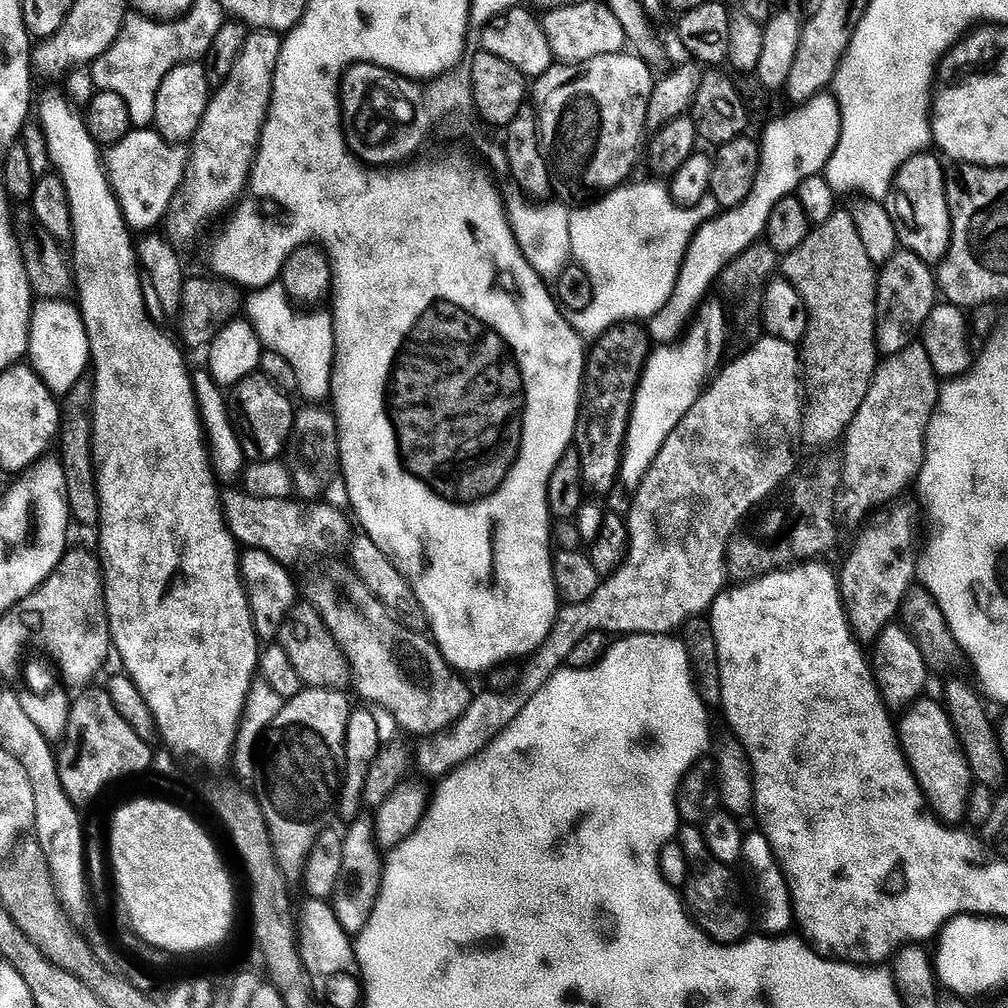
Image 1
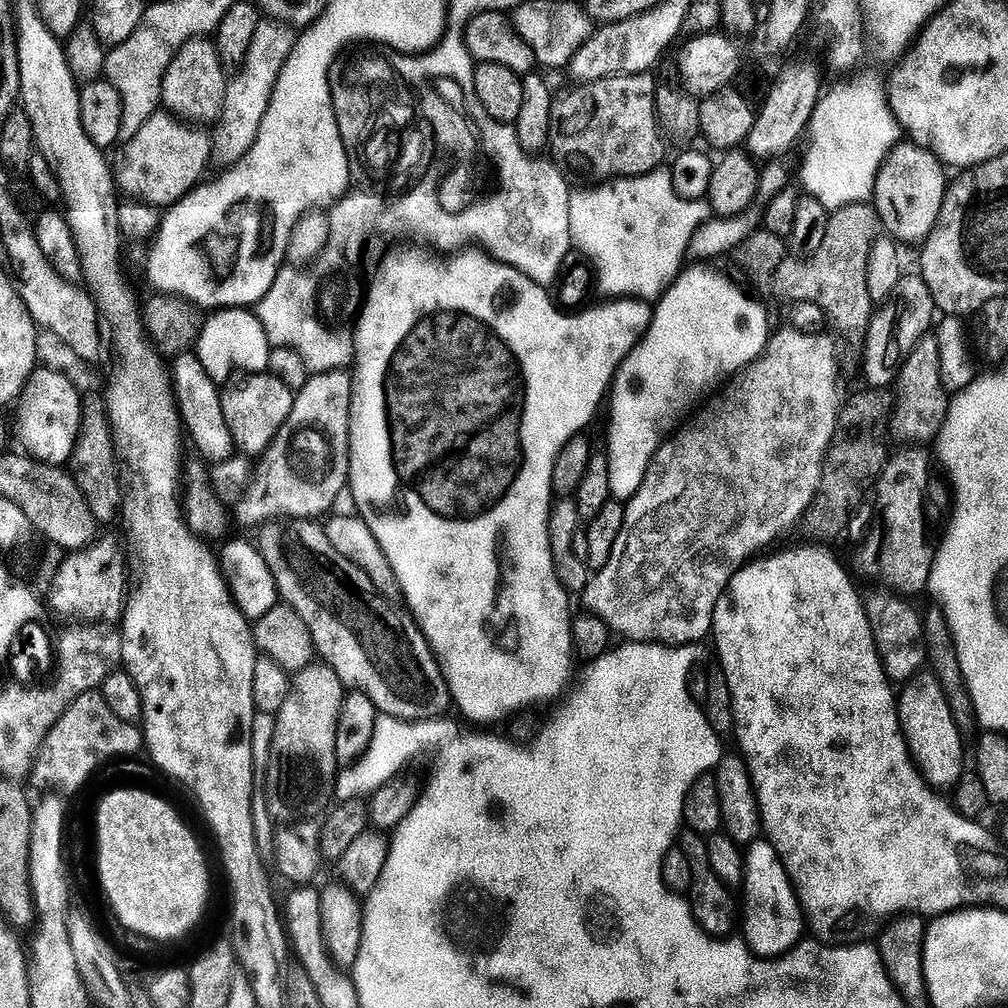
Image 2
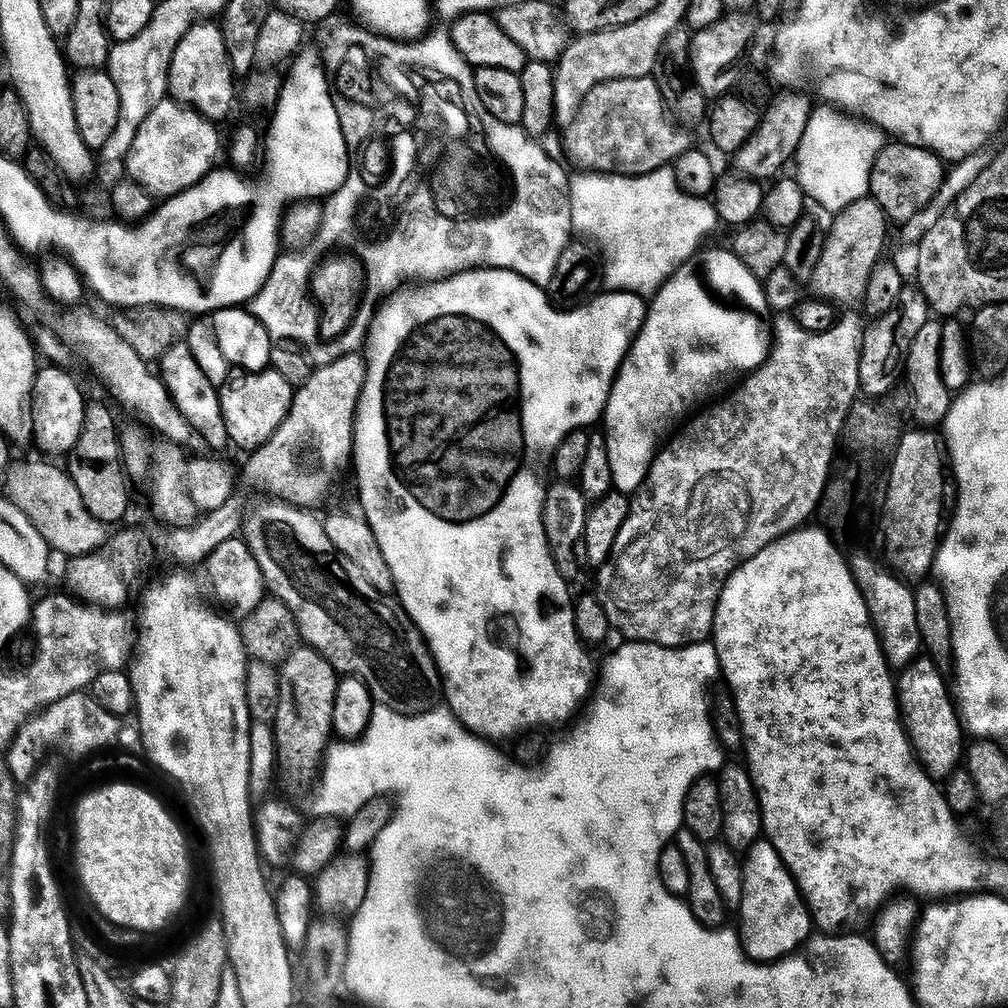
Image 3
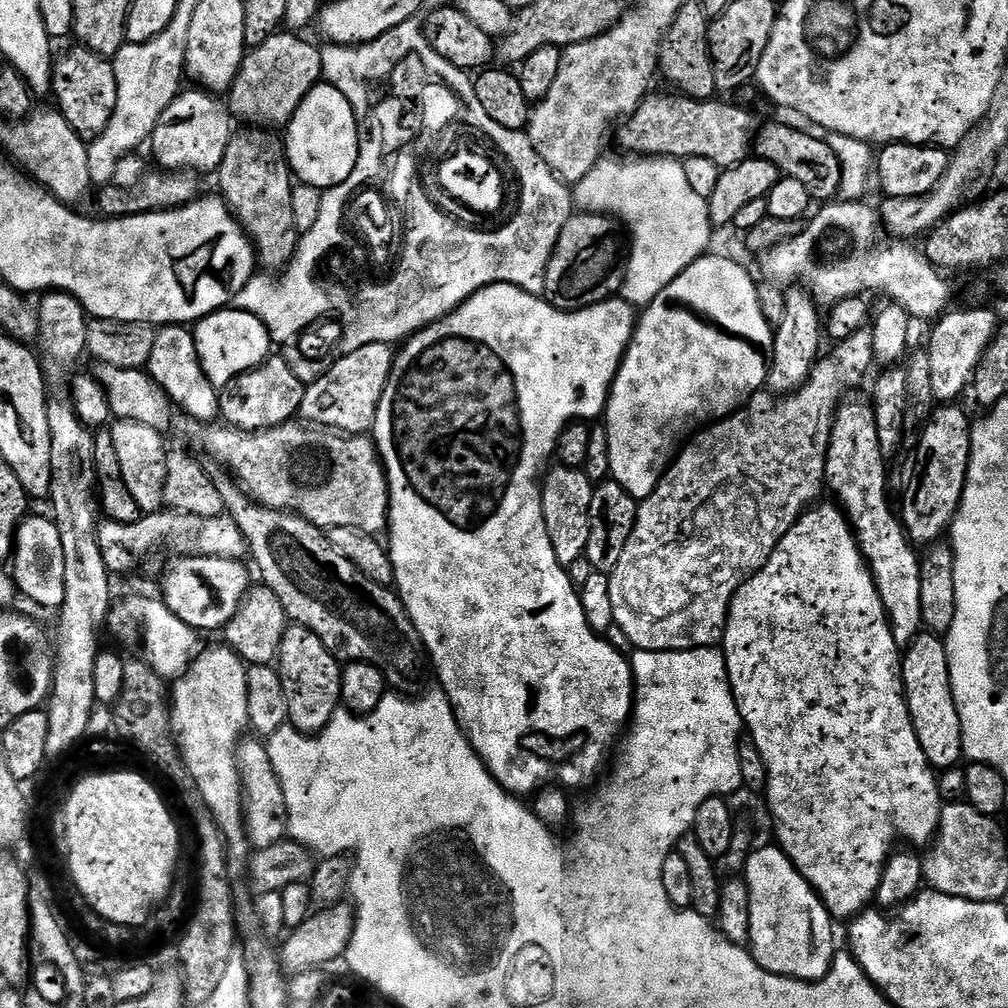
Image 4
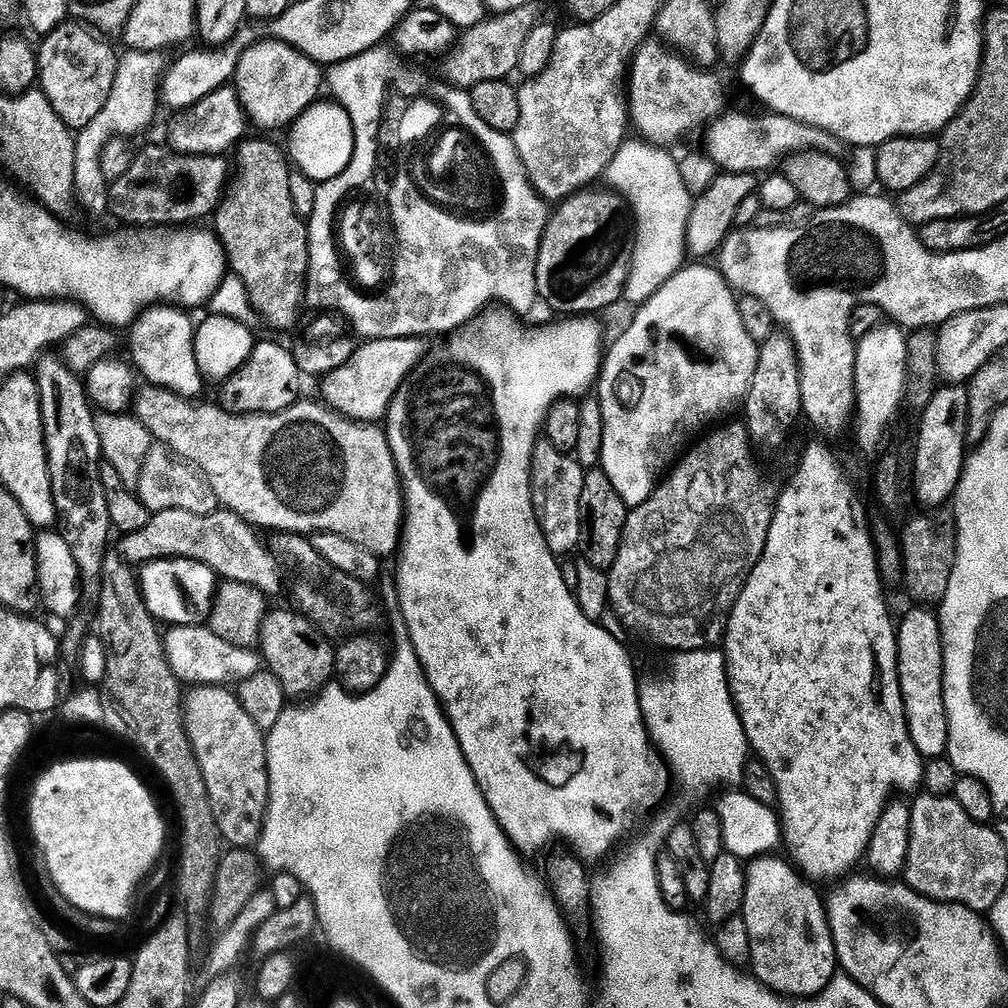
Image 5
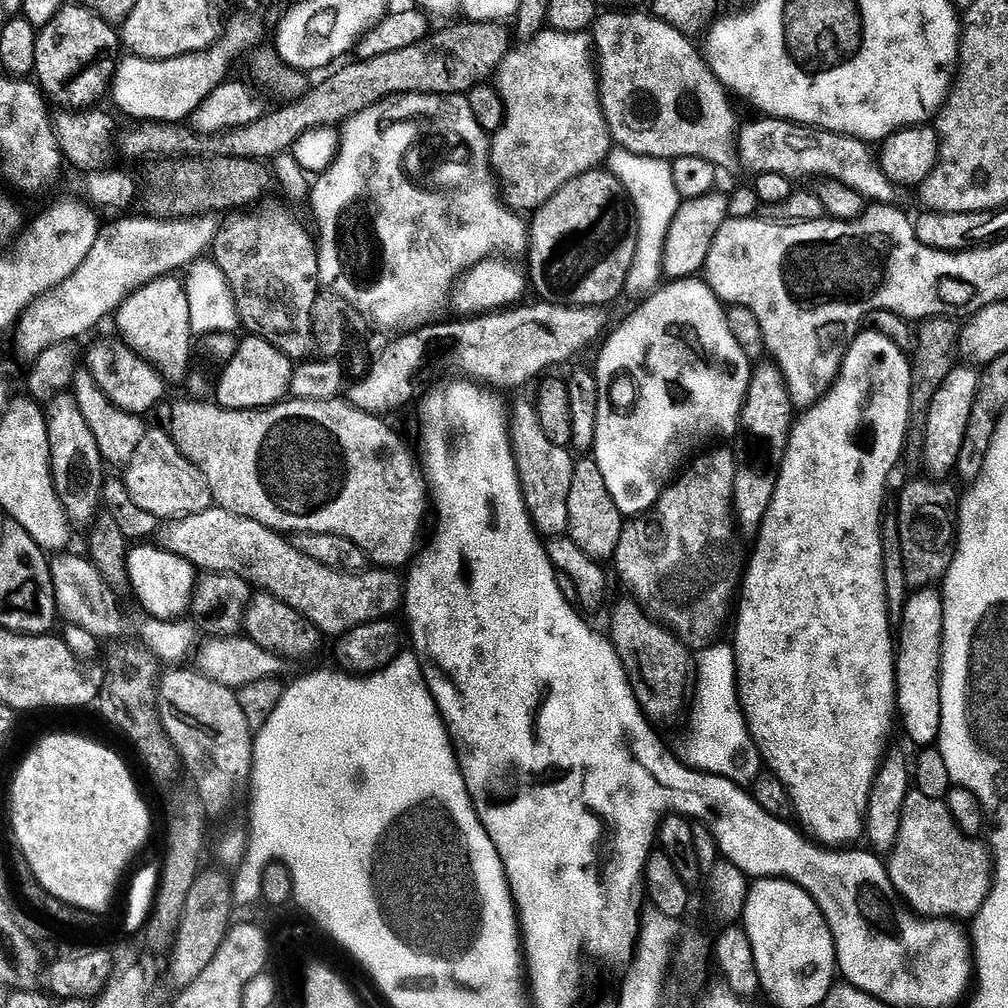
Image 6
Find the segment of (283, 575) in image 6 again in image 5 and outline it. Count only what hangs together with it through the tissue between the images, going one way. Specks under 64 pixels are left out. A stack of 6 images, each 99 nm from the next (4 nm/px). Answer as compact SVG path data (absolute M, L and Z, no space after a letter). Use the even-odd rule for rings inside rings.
M166 510L153 513L142 530L134 531L136 542L140 542L142 554L128 562L133 566L143 566L150 561L169 560L178 557L204 563L225 581L242 582L254 586L265 597L273 598L280 592L282 565L276 559L271 547L260 541L261 533L242 517L227 510L217 510L199 516L189 511ZM260 535L260 536L259 536ZM154 542L154 550L152 544Z

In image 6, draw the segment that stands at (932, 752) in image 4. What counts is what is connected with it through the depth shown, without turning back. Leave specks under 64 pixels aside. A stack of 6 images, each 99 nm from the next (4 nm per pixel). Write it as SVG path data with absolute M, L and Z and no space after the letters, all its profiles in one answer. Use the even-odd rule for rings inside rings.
M935 587L913 591L905 603L904 617L898 627L896 652L896 712L904 723L904 732L917 746L932 746L939 741L942 726L940 693L940 653L944 650L944 597Z

